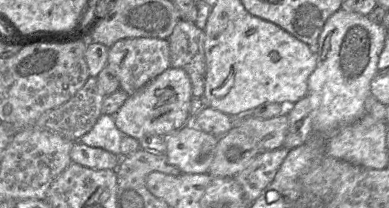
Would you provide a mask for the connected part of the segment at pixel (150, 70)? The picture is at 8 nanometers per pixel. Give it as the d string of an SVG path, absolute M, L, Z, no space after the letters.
M153 37L121 39L109 48L107 65L116 71L120 89L132 95L171 67L169 42Z

